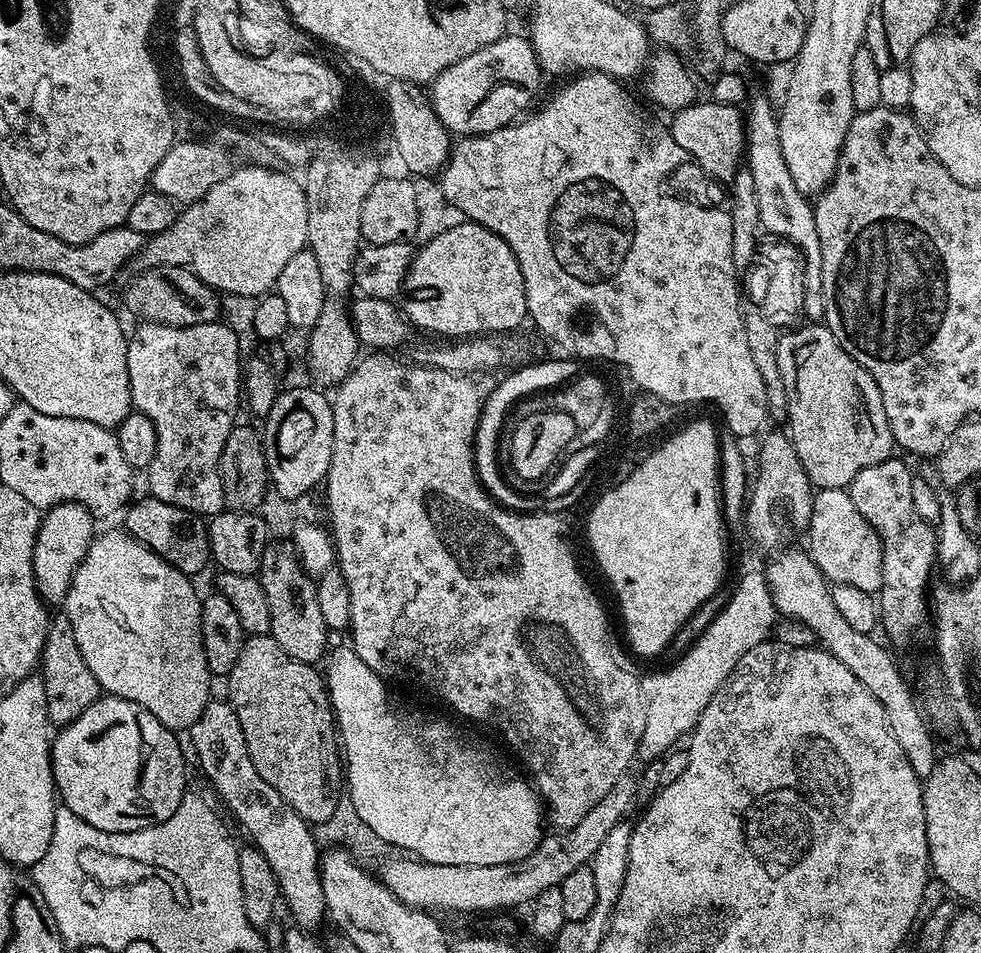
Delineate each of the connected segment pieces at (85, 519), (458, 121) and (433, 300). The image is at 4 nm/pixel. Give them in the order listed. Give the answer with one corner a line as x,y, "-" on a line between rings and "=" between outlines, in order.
65,503
54,505
43,513
40,529
34,542
34,578
40,597
49,606
63,605
72,585
74,574
93,542
94,516
80,504
=
506,34
498,42
490,42
490,46
474,50
470,58
454,62
454,66
442,70
440,77
432,81
430,103
449,133
463,138
505,128
535,98
542,79
540,63
531,40
520,36
=
465,222
421,243
404,279
402,311
413,329
444,338
508,334
528,315
526,286
514,250
486,226

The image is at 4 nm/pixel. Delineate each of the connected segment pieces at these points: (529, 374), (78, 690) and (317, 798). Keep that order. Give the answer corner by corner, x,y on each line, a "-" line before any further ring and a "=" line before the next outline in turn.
558,356
556,360
538,360
530,362
521,368
513,369
489,395
481,401
478,426
475,427
475,442
473,444
473,460
480,483
487,489
489,496
499,504
510,510
532,512
537,509
535,499
527,495
516,493
503,481
497,464
498,443
501,442
502,430
506,428
506,417
513,405
520,399
527,399
531,395
545,392
562,386
574,380
579,375
579,363
572,358
=
63,614
53,615
49,619
38,674
46,686
46,710
49,725
52,726
74,722
74,718
78,718
82,710
86,710
102,695
98,678
90,674
90,666
86,666
86,658
82,658
82,650
78,650
78,642
74,639
74,626
70,626
70,618
=
269,634
267,636
248,636
245,639
242,654
238,654
238,662
234,662
234,670
230,670
230,674
226,678
226,684
228,684
226,699
238,714
238,722
242,722
242,734
246,734
246,750
250,750
250,762
254,762
254,770
258,770
258,774
262,774
262,778
266,778
266,782
270,782
270,786
274,786
274,790
278,790
278,794
282,794
282,798
289,806
312,826
326,822
326,818
330,818
336,807
342,802
342,752
338,747
336,717
332,710
332,701
328,698
325,677
321,673
319,676
316,671
317,669
313,665
303,664
290,658
290,654
286,654
286,650
282,650
282,646
278,646
278,642
274,642
274,638

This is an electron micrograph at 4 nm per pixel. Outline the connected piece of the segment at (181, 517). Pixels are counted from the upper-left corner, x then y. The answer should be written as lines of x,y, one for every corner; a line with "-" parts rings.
144,494
141,500
133,499
127,505
123,516
123,531
129,532
135,540
142,542
166,562
170,562
170,566
174,566
185,576
196,578
196,575
210,564
212,551
205,517
195,516
190,510
182,510
182,506
170,506
170,502
162,502
151,494

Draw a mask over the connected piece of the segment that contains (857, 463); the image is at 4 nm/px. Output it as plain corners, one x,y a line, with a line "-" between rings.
820,322
805,323
805,328
801,326
793,327
791,330
781,336
778,346
776,347
776,357
778,358
778,370
782,374
782,382
786,386
786,398
788,399
788,419
786,421
786,432
792,439
794,450
797,451
799,462
802,464
803,470
809,476
809,482
817,489
821,488
842,488
847,489
848,483
856,474
866,470
866,466
878,466
878,462
889,459
894,452
894,441
890,434
890,422
886,422
886,410
882,410
882,394
878,390
878,386
874,382
874,378
865,368
858,362
854,362
854,358
850,358
850,354
846,354
846,350
842,350
842,346
838,342
838,338
834,338
832,331

